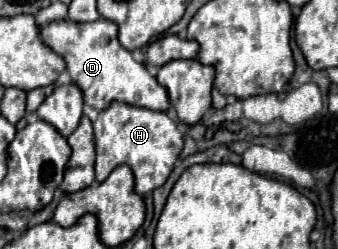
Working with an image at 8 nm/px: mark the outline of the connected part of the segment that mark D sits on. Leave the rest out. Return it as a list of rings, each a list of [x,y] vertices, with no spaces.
[[[70,20],[50,22],[40,30],[40,36],[46,46],[50,46],[56,54],[66,60],[66,70],[72,76],[72,82],[82,90],[84,102],[94,110],[104,110],[112,102],[126,102],[132,106],[142,106],[158,112],[170,110],[168,90],[156,82],[154,76],[148,74],[146,66],[136,62],[132,54],[120,46],[116,40],[118,28],[110,20],[96,20],[86,24],[76,24]]]

